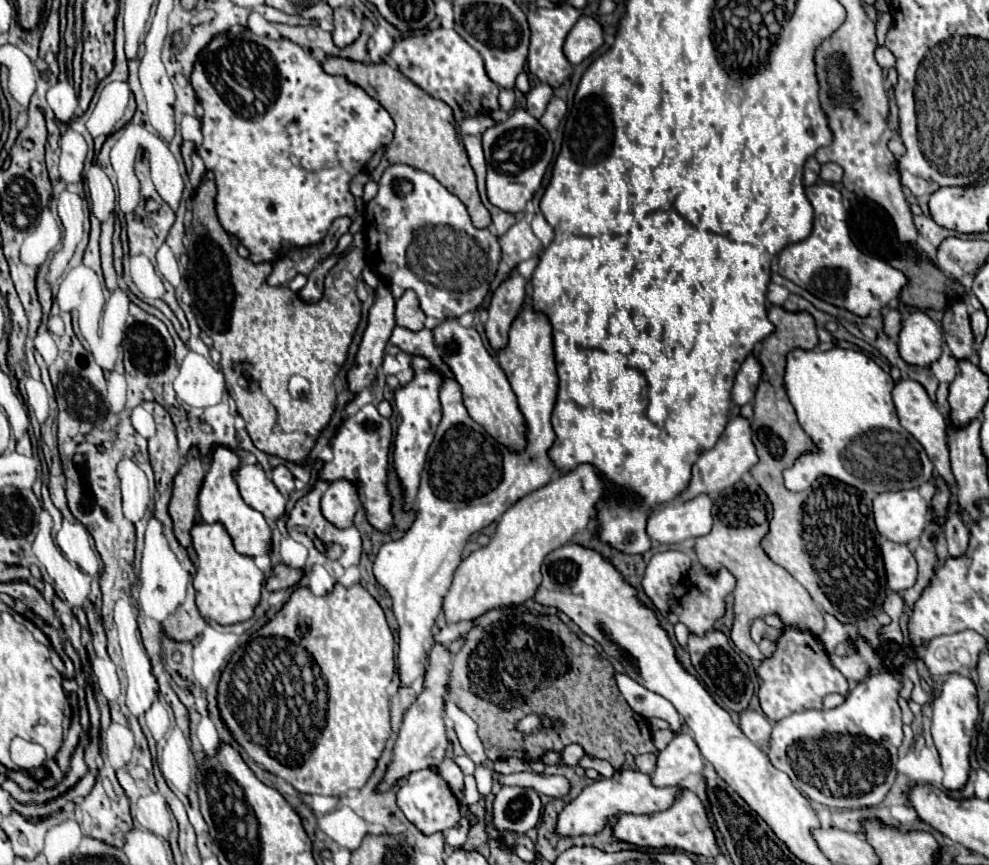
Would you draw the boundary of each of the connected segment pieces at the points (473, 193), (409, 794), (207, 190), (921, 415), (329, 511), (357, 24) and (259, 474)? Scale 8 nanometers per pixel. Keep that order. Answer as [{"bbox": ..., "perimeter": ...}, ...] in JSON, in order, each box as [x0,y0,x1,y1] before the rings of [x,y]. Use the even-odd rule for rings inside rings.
[{"bbox":[322,56,492,228],"perimeter":[[[326,56],[326,60],[322,62],[322,68],[328,74],[346,76],[350,82],[362,86],[372,98],[376,98],[390,112],[390,116],[396,124],[394,140],[392,140],[392,144],[388,144],[380,164],[370,174],[372,180],[380,180],[382,172],[390,164],[398,164],[398,162],[410,164],[418,170],[432,174],[442,186],[446,186],[454,196],[458,196],[464,202],[464,206],[468,208],[472,224],[476,228],[488,228],[490,226],[490,222],[492,222],[490,212],[480,202],[480,196],[476,190],[474,170],[468,164],[468,156],[466,156],[456,120],[452,116],[452,108],[446,102],[428,96],[424,90],[420,90],[416,84],[412,84],[404,74],[400,74],[400,70],[392,68],[386,62],[364,64],[364,62],[356,62],[350,58],[328,58]]]},{"bbox":[396,768,460,834],"perimeter":[[[432,768],[412,772],[406,778],[406,784],[400,788],[400,792],[398,792],[396,798],[398,798],[398,806],[404,812],[404,816],[418,830],[422,830],[424,834],[432,834],[432,832],[438,832],[438,830],[444,832],[444,830],[452,828],[460,820],[456,796],[448,788],[448,784],[442,780],[442,776],[436,770],[432,770]]]},{"bbox":[188,172,364,464],"perimeter":[[[206,172],[192,202],[190,202],[190,228],[188,228],[188,286],[192,292],[192,306],[198,316],[198,324],[202,332],[206,332],[212,338],[212,346],[222,354],[220,368],[226,378],[226,386],[230,396],[236,400],[236,408],[246,420],[246,430],[262,452],[280,456],[284,460],[302,464],[308,452],[312,450],[316,436],[320,430],[328,424],[334,404],[336,404],[336,390],[334,390],[334,378],[342,364],[346,362],[348,346],[352,342],[352,334],[360,322],[360,300],[352,294],[340,294],[334,286],[334,276],[342,270],[356,272],[364,268],[364,252],[352,250],[344,260],[340,260],[324,282],[324,294],[318,302],[306,302],[298,298],[296,292],[292,292],[286,286],[268,286],[268,276],[272,272],[272,262],[254,264],[250,260],[244,260],[238,256],[236,248],[230,242],[230,236],[220,226],[216,218],[214,208],[214,174]],[[294,374],[302,374],[310,382],[310,392],[304,394],[302,400],[294,400],[288,392],[288,380]]]},{"bbox":[894,380,956,488],"perimeter":[[[900,380],[896,386],[894,386],[894,404],[896,404],[896,410],[898,410],[898,418],[900,418],[900,424],[924,446],[928,458],[932,460],[934,464],[934,470],[940,474],[940,478],[956,488],[956,480],[952,478],[952,468],[950,468],[950,462],[948,462],[948,446],[946,446],[946,432],[944,432],[944,426],[946,426],[946,420],[944,416],[938,412],[938,408],[934,406],[934,402],[928,398],[926,390],[922,388],[922,384],[914,382],[914,380]]]},{"bbox":[322,482,358,528],"perimeter":[[[334,482],[322,496],[322,514],[336,528],[348,528],[354,524],[358,508],[358,492],[352,482]]]},{"bbox":[332,6,362,48],"perimeter":[[[342,6],[340,10],[336,10],[336,14],[334,14],[334,32],[332,32],[336,46],[344,48],[344,46],[352,44],[358,38],[360,28],[362,28],[362,22],[354,16],[354,12],[350,8]]]},{"bbox":[234,464,286,522],"perimeter":[[[240,464],[234,470],[238,490],[246,504],[262,512],[268,522],[276,522],[286,508],[286,498],[278,492],[274,482],[256,464]]]}]

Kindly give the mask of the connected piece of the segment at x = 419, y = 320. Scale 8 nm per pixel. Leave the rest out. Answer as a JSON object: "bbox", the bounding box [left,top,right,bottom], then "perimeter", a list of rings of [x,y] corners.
{"bbox":[396,290,424,330],"perimeter":[[[406,290],[400,300],[396,300],[396,324],[410,328],[410,330],[420,330],[424,328],[424,312],[420,310],[418,298],[412,290]]]}

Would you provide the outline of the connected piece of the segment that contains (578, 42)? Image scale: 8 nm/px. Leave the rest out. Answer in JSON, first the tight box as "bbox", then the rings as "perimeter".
{"bbox":[564,16,604,66],"perimeter":[[[582,16],[574,24],[570,34],[566,36],[564,54],[566,54],[568,62],[572,62],[572,66],[578,66],[584,58],[588,58],[594,50],[598,50],[602,46],[602,42],[604,42],[602,26],[594,18]]]}

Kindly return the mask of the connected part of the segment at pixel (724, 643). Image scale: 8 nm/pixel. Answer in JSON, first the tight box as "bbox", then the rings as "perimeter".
{"bbox":[688,630,752,712],"perimeter":[[[708,630],[708,634],[692,634],[688,636],[688,654],[692,658],[694,668],[700,674],[700,680],[704,682],[704,686],[708,688],[708,692],[728,710],[734,712],[744,712],[750,704],[752,698],[752,682],[748,676],[748,666],[744,664],[744,660],[734,652],[734,648],[730,646],[730,640],[724,632],[720,630]]]}

